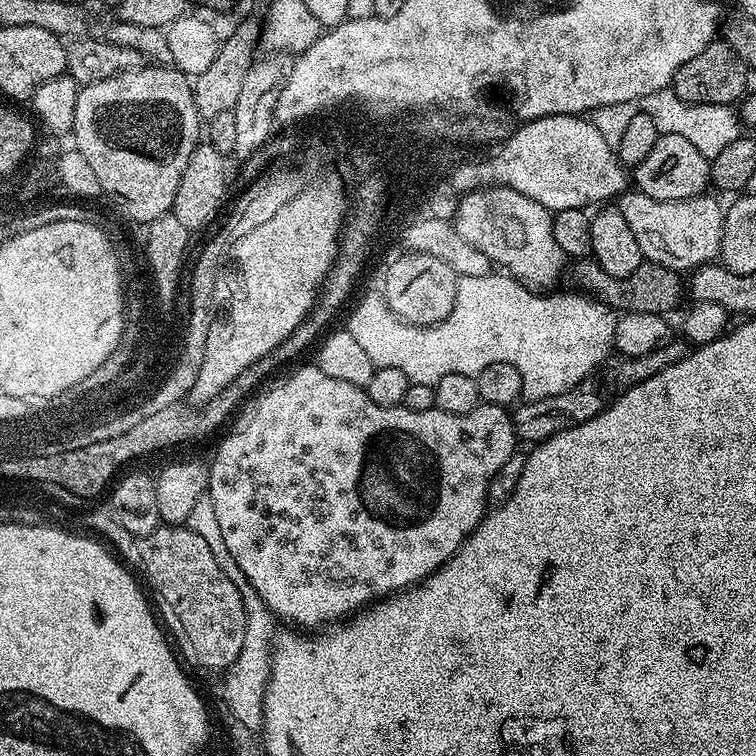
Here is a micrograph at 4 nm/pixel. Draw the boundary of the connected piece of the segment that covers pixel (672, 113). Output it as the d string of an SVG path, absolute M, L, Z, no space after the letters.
M671 87L658 90L656 94L646 94L640 100L630 102L614 102L614 106L602 106L591 113L590 121L598 128L603 138L618 142L622 134L626 134L626 126L630 126L630 118L644 112L652 119L656 129L662 134L679 134L687 138L693 146L704 155L709 162L725 146L730 146L742 135L740 113L731 104L687 104L672 92Z

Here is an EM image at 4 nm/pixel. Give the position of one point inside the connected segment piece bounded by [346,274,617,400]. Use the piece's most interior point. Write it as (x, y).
(555, 342)

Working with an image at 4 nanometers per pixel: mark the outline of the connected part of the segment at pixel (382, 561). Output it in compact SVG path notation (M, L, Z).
M311 367L298 369L293 376L286 377L269 392L261 391L255 399L245 403L231 421L233 424L228 437L217 446L212 464L207 465L206 494L214 502L214 515L218 518L218 527L222 529L222 539L226 542L230 558L238 562L248 584L258 594L260 601L272 611L273 617L277 621L285 620L288 623L285 625L295 626L300 630L320 630L343 621L386 596L395 596L397 592L419 584L439 570L484 519L484 499L489 499L492 479L500 475L502 466L506 466L506 462L517 451L516 444L518 445L512 417L503 404L481 402L477 408L470 410L470 414L457 416L446 414L437 407L430 410L410 410L403 406L383 408L368 397L365 389L350 382L338 382L338 378L322 374L320 367Z

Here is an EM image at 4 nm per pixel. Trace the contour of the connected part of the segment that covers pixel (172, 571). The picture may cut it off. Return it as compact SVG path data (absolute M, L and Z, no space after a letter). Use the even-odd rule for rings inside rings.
M186 526L158 527L154 534L139 537L135 544L136 556L148 575L147 587L160 595L165 610L184 631L180 648L178 644L179 655L196 668L226 670L242 651L242 641L246 639L246 610L240 588L224 576L214 558L214 550Z

